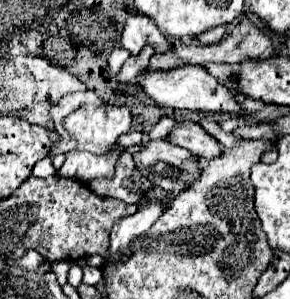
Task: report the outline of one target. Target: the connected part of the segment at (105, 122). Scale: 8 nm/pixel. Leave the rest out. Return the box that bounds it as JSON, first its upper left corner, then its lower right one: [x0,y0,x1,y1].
[64,106,130,154]

